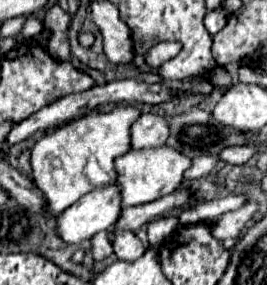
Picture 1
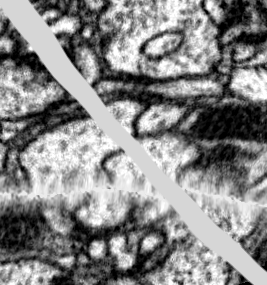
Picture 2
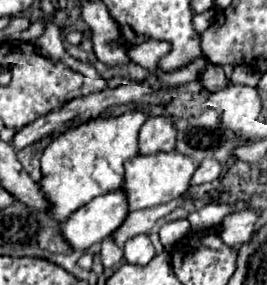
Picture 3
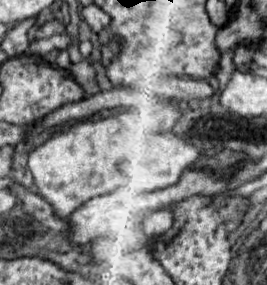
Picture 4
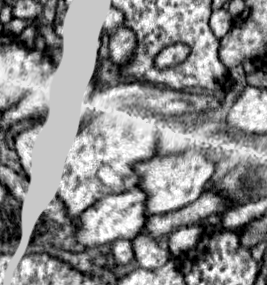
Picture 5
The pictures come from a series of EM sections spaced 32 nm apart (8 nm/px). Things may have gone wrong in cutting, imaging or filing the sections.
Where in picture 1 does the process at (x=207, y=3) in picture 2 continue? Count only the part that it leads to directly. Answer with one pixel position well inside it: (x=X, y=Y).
(x=215, y=20)

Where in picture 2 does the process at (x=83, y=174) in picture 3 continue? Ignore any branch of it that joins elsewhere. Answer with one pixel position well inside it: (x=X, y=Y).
(x=61, y=165)

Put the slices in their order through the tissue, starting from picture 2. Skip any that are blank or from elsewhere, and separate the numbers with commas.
2, 4, 5, 1, 3

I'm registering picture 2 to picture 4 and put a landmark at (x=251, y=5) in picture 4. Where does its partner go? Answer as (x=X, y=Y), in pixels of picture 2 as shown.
(x=249, y=5)

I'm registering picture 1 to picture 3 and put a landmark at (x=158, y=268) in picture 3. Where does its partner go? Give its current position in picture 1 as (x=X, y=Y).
(x=147, y=266)

